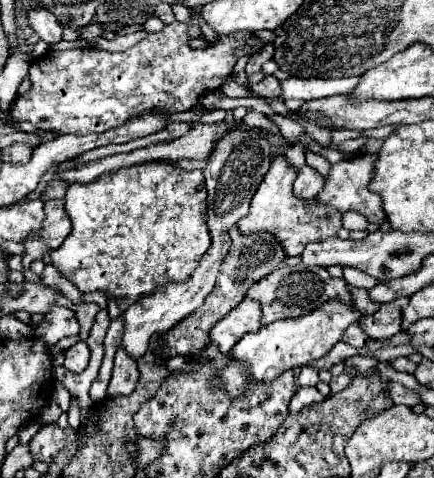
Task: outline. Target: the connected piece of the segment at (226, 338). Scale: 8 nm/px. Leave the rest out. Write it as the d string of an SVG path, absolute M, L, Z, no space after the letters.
M242 299L224 319L210 329L210 343L214 343L220 353L230 353L230 349L236 345L236 341L250 333L260 329L260 305L254 299Z

